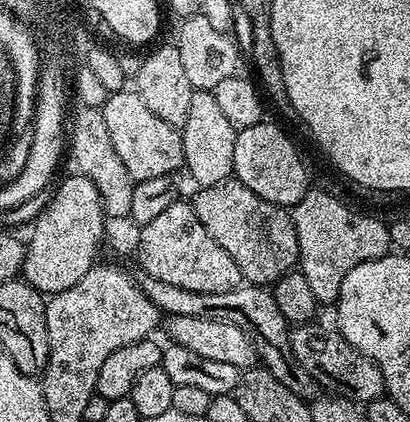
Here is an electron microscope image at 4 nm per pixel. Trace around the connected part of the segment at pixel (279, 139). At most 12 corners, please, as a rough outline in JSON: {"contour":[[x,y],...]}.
{"contour":[[262,121],[237,130],[232,174],[291,209],[310,190],[291,137]]}

